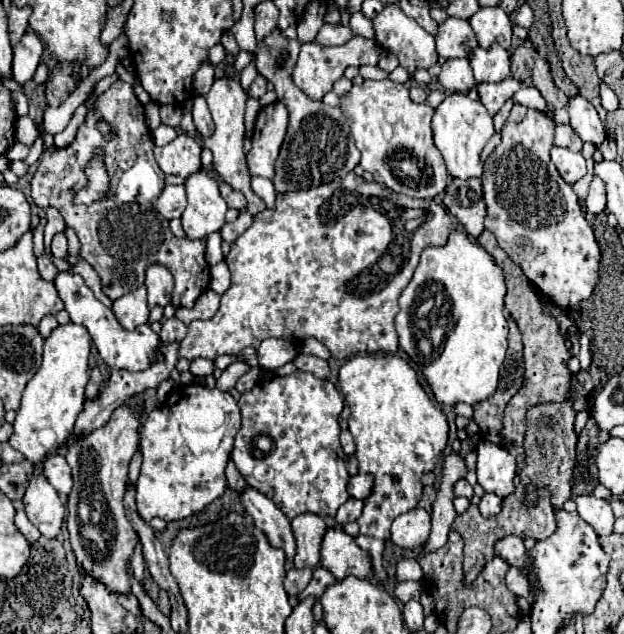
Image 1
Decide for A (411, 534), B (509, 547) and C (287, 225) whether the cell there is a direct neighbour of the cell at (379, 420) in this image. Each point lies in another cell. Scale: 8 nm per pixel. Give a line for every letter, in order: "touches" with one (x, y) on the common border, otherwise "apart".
A: touches (395, 518)
B: apart
C: touches (367, 353)

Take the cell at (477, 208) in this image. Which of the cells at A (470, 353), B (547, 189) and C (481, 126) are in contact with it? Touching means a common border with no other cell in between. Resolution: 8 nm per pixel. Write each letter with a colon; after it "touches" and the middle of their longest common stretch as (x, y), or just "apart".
A: touches (469, 235)
B: touches (483, 202)
C: touches (467, 178)

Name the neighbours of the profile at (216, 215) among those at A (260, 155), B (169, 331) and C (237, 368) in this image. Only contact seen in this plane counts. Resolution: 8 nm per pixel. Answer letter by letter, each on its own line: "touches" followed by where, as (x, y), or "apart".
A: apart
B: apart
C: apart

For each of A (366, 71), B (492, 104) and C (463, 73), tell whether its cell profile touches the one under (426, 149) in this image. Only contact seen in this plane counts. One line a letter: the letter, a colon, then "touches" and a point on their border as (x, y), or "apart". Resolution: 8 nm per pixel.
A: touches (376, 79)
B: apart
C: apart

